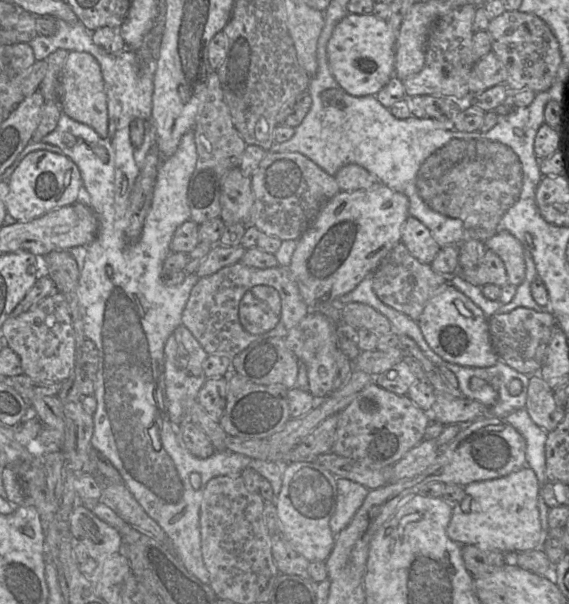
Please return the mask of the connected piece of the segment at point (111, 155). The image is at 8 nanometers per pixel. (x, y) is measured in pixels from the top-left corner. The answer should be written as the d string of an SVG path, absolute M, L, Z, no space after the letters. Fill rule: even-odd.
M55 18L56 32L52 36L38 35L28 44L32 47L36 61L45 60L58 49L87 52L98 61L104 80L107 96L108 135L102 138L90 126L77 122L61 113L56 128L41 142L60 148L65 156L78 167L83 184L84 195L78 201L87 203L93 210L98 231L94 240L87 245L86 257L79 270L78 300L84 324L85 338L93 341L99 353L99 364L94 379L94 394L97 408L93 414L94 432L91 447L101 452L120 473L126 487L132 493L143 510L162 528L169 538L172 550L185 568L202 583L209 584L209 572L206 569L201 551L200 508L207 483L217 476L241 476L241 472L250 467L251 458L229 450L215 451L208 458L197 458L185 447L178 428L168 416L165 394L164 346L171 333L181 324L182 313L194 285L199 280L196 274L186 275L184 281L176 286L165 286L161 281L163 262L171 253L170 242L175 230L190 220L188 206L188 185L195 170L197 151L194 131L186 132L174 152L163 159L153 190L150 209L144 221L142 233L136 242L127 240L129 196L140 172L137 167L130 141L130 123L136 118L149 120L152 111L154 61L143 59L131 49L118 54L106 52L92 40L92 32L77 20L66 22ZM102 146L107 150L108 160L103 162L93 151L93 147Z

